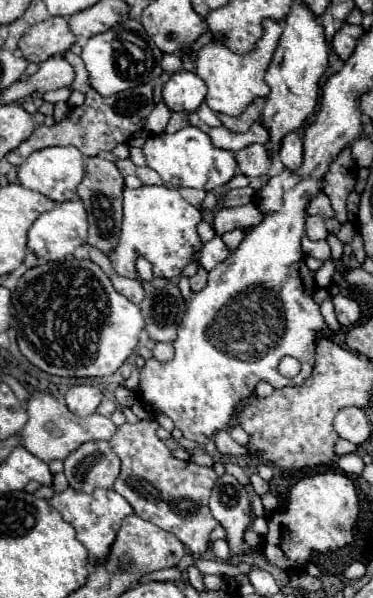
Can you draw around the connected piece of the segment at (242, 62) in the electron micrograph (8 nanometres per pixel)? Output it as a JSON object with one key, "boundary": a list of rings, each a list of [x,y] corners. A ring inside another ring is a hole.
{"boundary":[[[266,19],[264,21],[264,35],[260,37],[256,49],[252,53],[246,55],[238,55],[232,53],[226,45],[222,45],[222,39],[210,41],[208,45],[204,45],[198,55],[196,55],[196,75],[206,83],[208,93],[206,93],[206,105],[216,111],[216,113],[224,113],[224,115],[242,115],[244,107],[248,107],[248,103],[252,103],[252,99],[256,97],[266,97],[270,93],[270,87],[264,81],[266,69],[272,61],[272,55],[278,47],[282,35],[282,25],[278,21]]]}

